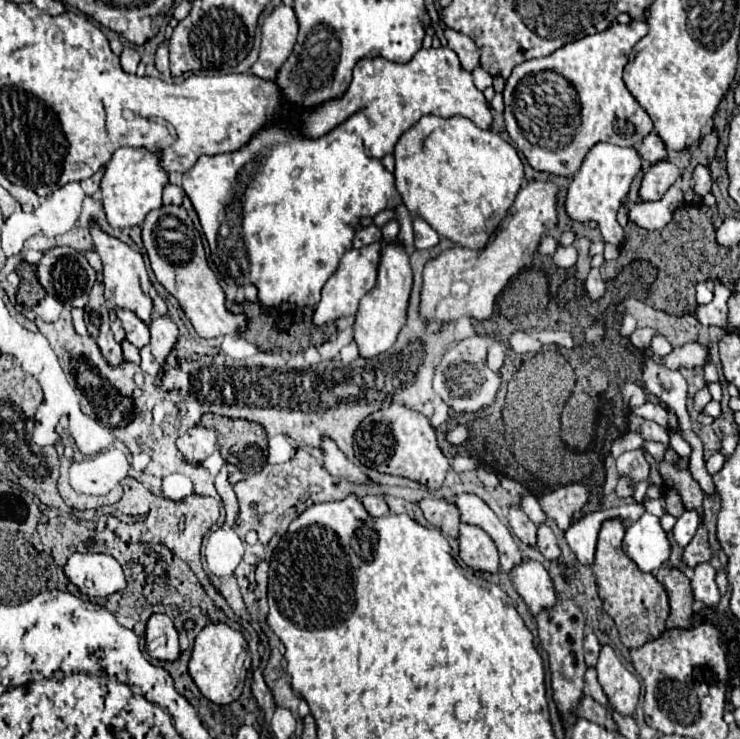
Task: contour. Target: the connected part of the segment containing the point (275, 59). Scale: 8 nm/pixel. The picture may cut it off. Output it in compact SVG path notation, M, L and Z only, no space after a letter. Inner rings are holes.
M285 2L277 6L261 26L261 54L251 74L273 80L297 42L298 23L293 8Z

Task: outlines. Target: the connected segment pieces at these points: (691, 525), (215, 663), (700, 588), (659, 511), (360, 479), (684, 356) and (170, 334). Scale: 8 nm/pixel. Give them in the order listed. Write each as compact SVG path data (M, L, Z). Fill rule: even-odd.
M685 510L679 518L677 524L673 528L673 538L679 546L687 546L687 542L691 542L691 534L695 534L699 526L699 514L695 514L695 510Z
M209 624L197 634L189 660L189 676L193 678L201 694L213 704L231 704L241 696L247 668L251 666L251 655L245 646L247 644L241 632L229 628L227 624ZM241 652L244 652L244 658L241 658Z
M699 564L695 566L695 574L691 578L691 588L695 600L703 602L705 606L717 606L721 600L721 594L715 584L715 568L711 564Z
M649 498L649 500L645 500L645 510L647 510L649 514L663 516L663 514L665 514L665 500L663 500L663 498L657 498L657 500Z
M329 438L323 440L321 450L323 450L323 456L325 456L325 468L331 474L341 476L341 478L345 478L349 482L355 482L355 484L367 484L367 482L371 482L363 472L355 470L355 464L351 464L345 458L345 454L335 446L335 442L331 442Z
M691 342L679 348L673 348L667 356L661 358L661 364L667 366L669 370L679 370L679 368L695 368L703 366L707 362L709 350L701 346L699 342Z
M155 316L153 322L149 324L149 330L151 330L151 352L155 356L155 360L159 364L165 362L165 358L171 354L173 346L177 344L177 338L179 338L179 328L175 322L171 322L169 316L161 318L161 316Z

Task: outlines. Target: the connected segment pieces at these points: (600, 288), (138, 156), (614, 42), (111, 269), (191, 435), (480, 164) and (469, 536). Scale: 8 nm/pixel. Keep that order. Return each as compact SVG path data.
M599 268L589 270L589 276L585 280L585 288L593 300L599 300L605 294L605 282L599 276Z
M119 148L113 152L101 178L101 202L105 218L111 228L141 226L147 212L161 206L161 192L167 184L167 172L159 168L159 154L151 154L145 148Z
M649 12L645 20L633 20L631 24L611 24L607 30L581 40L561 46L545 58L535 58L521 62L513 68L511 76L505 80L503 100L505 100L505 126L515 142L515 146L525 154L527 162L537 172L547 172L553 176L573 178L585 154L597 142L609 142L617 146L637 146L651 130L653 122L649 114L635 102L631 92L623 84L623 68L629 60L631 48L647 34Z
M91 224L91 236L93 236L93 242L95 242L95 252L103 260L103 284L105 284L107 304L111 308L131 310L133 314L137 314L139 320L149 324L151 316L153 316L153 300L149 298L151 282L149 282L149 276L147 276L147 270L145 270L145 264L143 264L143 256L137 250L129 248L125 242L107 236L95 224Z
M201 424L177 438L177 448L181 450L181 454L189 464L201 464L209 454L213 454L215 446L217 434L213 430L203 428Z
M423 116L395 144L395 188L411 216L423 218L449 238L471 250L481 250L507 214L523 182L517 150L471 120L453 116Z
M461 524L459 530L459 556L461 560L479 572L497 572L499 570L499 556L497 546L491 542L489 534L479 526Z

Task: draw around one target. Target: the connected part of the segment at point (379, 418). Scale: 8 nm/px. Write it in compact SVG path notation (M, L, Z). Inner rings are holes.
M391 404L385 410L369 414L353 436L353 450L363 466L421 482L431 490L443 486L445 474L449 470L449 460L439 450L435 430L431 428L429 420L401 404Z

